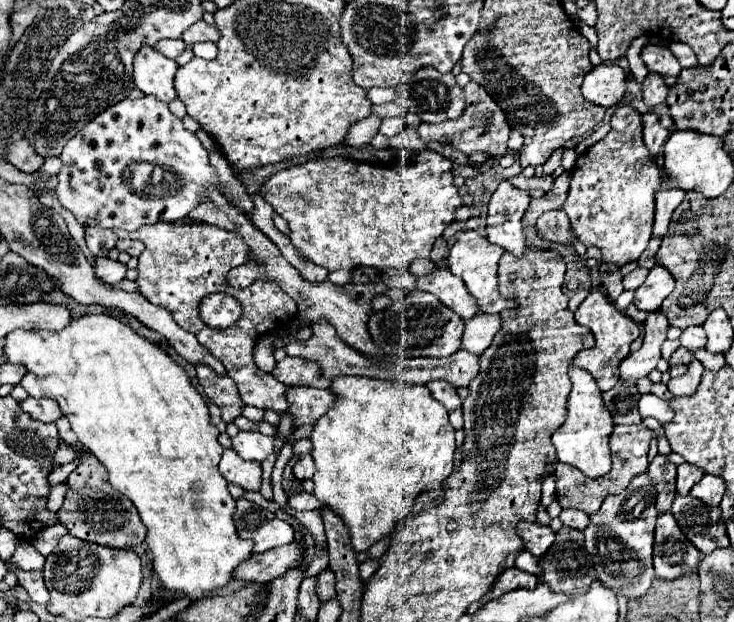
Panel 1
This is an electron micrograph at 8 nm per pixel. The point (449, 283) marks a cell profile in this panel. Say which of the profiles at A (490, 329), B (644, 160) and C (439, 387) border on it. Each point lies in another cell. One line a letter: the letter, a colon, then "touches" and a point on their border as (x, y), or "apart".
A: touches (473, 317)
B: apart
C: apart

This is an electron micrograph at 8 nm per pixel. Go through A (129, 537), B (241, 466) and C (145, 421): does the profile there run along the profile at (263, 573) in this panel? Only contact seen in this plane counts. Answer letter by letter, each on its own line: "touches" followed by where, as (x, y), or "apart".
A: apart
B: apart
C: touches (239, 563)

